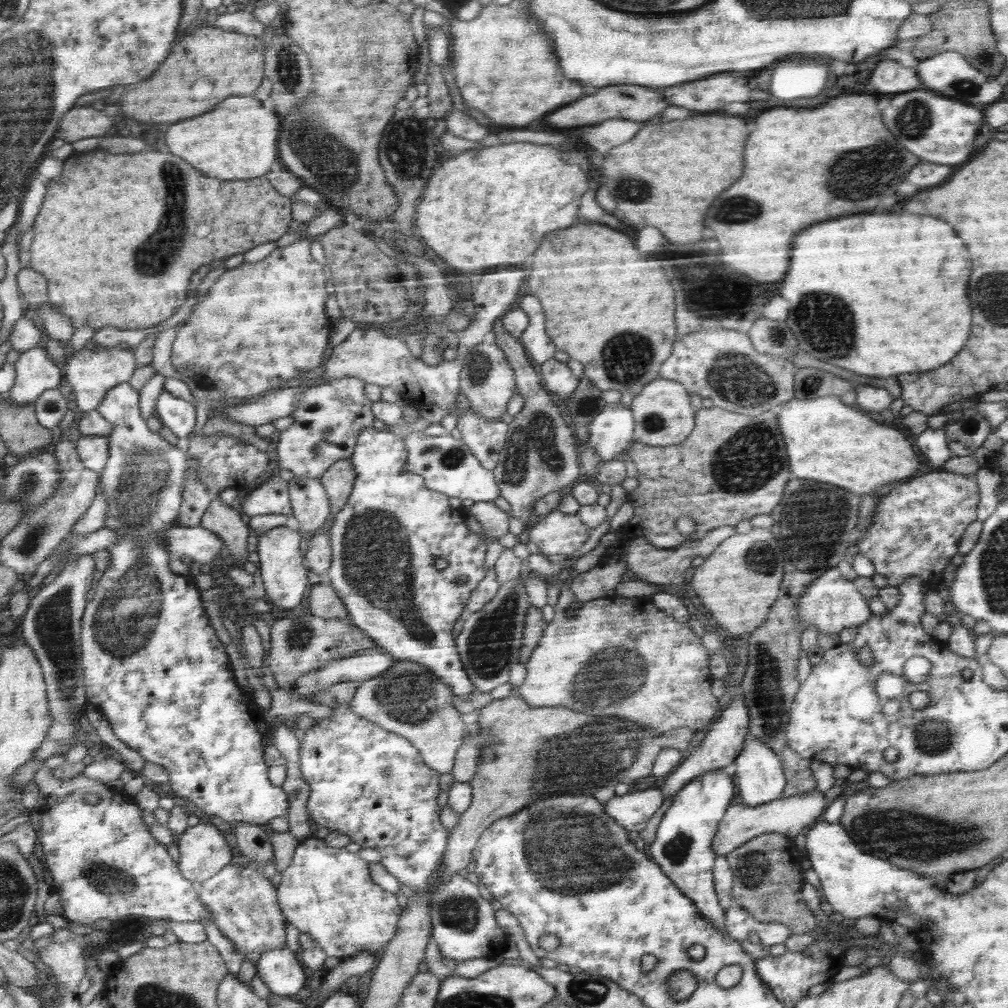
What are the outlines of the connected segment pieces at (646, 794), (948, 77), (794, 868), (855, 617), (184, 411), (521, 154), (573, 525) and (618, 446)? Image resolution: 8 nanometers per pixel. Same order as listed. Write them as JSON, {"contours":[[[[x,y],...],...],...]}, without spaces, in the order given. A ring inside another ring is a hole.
{"contours":[[[[659,785],[652,788],[637,790],[634,793],[616,795],[606,804],[606,813],[616,818],[622,826],[631,828],[638,823],[647,821],[662,806],[663,792]]],[[[947,51],[936,57],[919,60],[915,66],[917,77],[921,80],[922,88],[946,94],[948,98],[971,105],[993,104],[1002,94],[1004,81],[994,76],[982,74],[977,67],[972,66],[960,53]]],[[[766,833],[754,837],[725,857],[736,878],[729,905],[737,903],[762,922],[782,923],[790,927],[793,934],[806,934],[816,928],[816,919],[800,892],[805,883],[803,866],[800,866],[801,853],[790,837]]],[[[837,566],[822,573],[803,594],[798,609],[798,619],[802,628],[812,625],[818,627],[822,634],[839,635],[841,630],[858,627],[873,617],[868,607],[869,599],[862,595],[862,590],[858,590],[853,580],[841,574]]],[[[165,390],[157,402],[156,416],[182,441],[192,438],[198,424],[198,410],[192,401],[174,396]]],[[[524,142],[470,150],[450,160],[440,158],[433,174],[416,209],[416,233],[420,232],[424,242],[446,264],[473,279],[488,271],[524,262],[540,246],[544,234],[572,226],[582,194],[592,188],[582,166],[564,162],[556,148]]],[[[554,508],[526,529],[530,542],[538,545],[542,555],[565,554],[569,557],[584,546],[591,528],[581,521],[577,513],[564,514]]],[[[621,403],[606,404],[587,426],[589,437],[585,444],[594,448],[602,462],[608,462],[632,445],[635,426],[636,420],[628,407]]]]}

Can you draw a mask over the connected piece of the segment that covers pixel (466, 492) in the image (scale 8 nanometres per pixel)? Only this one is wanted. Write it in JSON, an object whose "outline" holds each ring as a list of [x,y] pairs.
{"outline":[[[415,431],[402,439],[407,450],[405,469],[422,475],[430,490],[436,490],[450,497],[468,498],[474,502],[494,501],[501,495],[493,471],[481,465],[481,461],[471,453],[472,450],[462,438],[454,438],[450,432],[444,432],[440,436],[430,436],[424,431]]]}

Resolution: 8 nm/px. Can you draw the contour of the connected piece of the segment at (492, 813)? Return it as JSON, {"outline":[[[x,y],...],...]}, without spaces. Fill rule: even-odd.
{"outline":[[[512,694],[503,699],[494,699],[480,709],[476,723],[479,730],[487,728],[494,742],[482,752],[482,762],[477,764],[476,774],[468,782],[472,787],[472,804],[464,811],[451,829],[441,872],[437,883],[445,883],[453,874],[461,874],[473,858],[473,850],[480,836],[499,818],[514,815],[524,806],[536,800],[536,790],[540,796],[558,794],[594,794],[604,786],[615,786],[618,782],[632,784],[652,773],[658,756],[668,749],[686,751],[692,740],[691,728],[675,728],[668,732],[655,732],[647,726],[636,726],[637,722],[621,718],[596,718],[586,716],[566,706],[532,707],[520,695]]]}

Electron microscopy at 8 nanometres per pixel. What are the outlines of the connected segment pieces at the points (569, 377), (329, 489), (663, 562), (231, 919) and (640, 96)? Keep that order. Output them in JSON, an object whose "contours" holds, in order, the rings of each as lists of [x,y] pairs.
{"contours":[[[[554,358],[540,364],[539,369],[543,385],[555,394],[561,404],[565,404],[572,397],[580,384],[580,379],[572,373],[568,365]]],[[[351,459],[335,462],[324,474],[320,476],[320,482],[325,486],[330,512],[340,513],[348,504],[349,494],[353,492],[353,486],[357,480],[357,473]]],[[[721,526],[717,529],[712,529],[702,539],[696,541],[685,541],[684,544],[677,546],[674,549],[663,549],[653,547],[647,541],[646,537],[635,537],[627,545],[625,550],[628,568],[633,576],[640,580],[647,581],[661,588],[671,588],[680,594],[686,588],[684,583],[684,572],[691,566],[691,562],[695,556],[707,557],[719,544],[726,538],[736,534],[734,526]]],[[[229,864],[220,874],[198,884],[203,903],[213,912],[214,923],[219,930],[238,946],[240,954],[245,956],[250,952],[263,953],[269,950],[286,947],[285,917],[280,913],[281,908],[277,901],[277,888],[271,881],[263,877],[262,870],[248,864],[240,868],[240,864]]],[[[612,85],[608,88],[601,88],[596,94],[574,102],[574,106],[566,106],[566,110],[558,110],[558,114],[550,114],[550,118],[546,118],[546,120],[554,126],[560,126],[560,128],[600,124],[600,122],[610,120],[610,118],[626,118],[626,120],[630,118],[634,122],[644,122],[670,106],[664,98],[660,98],[658,92],[654,92],[650,88],[652,87],[640,85]]]]}

